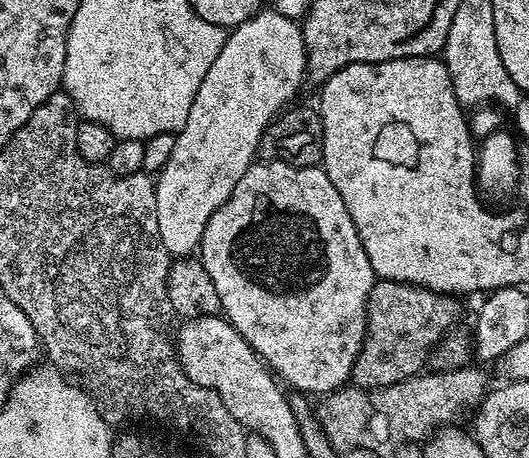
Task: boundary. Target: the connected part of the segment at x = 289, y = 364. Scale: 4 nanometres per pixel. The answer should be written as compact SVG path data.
M272 161L254 162L253 166L247 169L247 173L239 177L239 185L235 185L231 197L227 197L227 201L219 205L215 213L211 213L211 221L207 221L207 229L203 229L199 258L215 284L215 293L219 293L224 318L251 344L253 350L261 356L269 370L286 388L294 387L297 393L304 393L309 397L324 397L350 382L353 366L359 357L359 349L365 340L365 310L375 276L371 261L367 257L367 249L363 249L363 241L355 229L355 221L351 221L351 213L347 205L343 205L339 189L331 185L331 177L327 177L324 166L292 167L286 163Z

